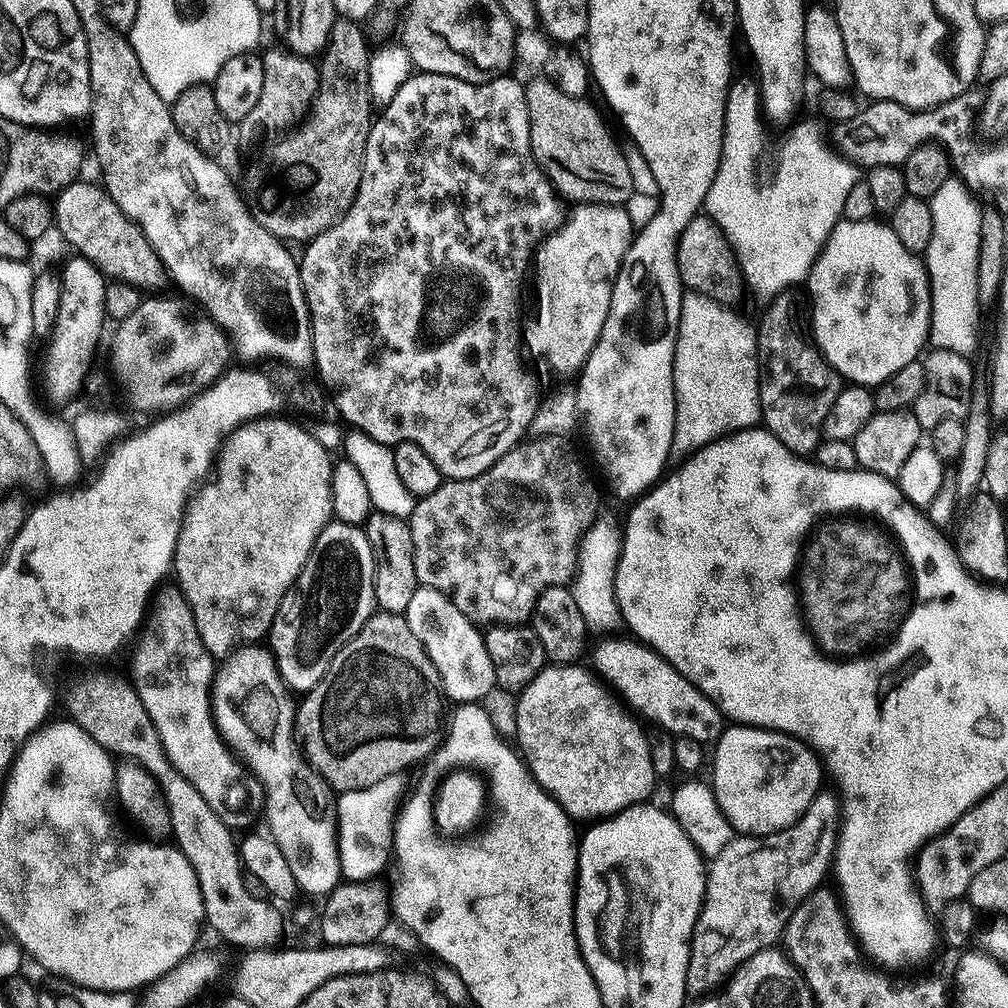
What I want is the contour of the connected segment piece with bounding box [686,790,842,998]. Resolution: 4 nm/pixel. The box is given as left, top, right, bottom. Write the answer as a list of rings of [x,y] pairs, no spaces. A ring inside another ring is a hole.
[[[821,790],[816,793],[808,809],[788,828],[769,836],[737,835],[728,843],[726,850],[722,850],[722,854],[714,857],[707,869],[708,885],[704,895],[704,908],[694,926],[690,946],[690,962],[686,974],[689,997],[699,998],[711,993],[717,986],[723,985],[751,956],[758,954],[763,948],[773,947],[783,937],[784,927],[788,925],[794,910],[810,893],[825,883],[824,875],[827,872],[829,874],[833,867],[841,819],[842,804],[837,793]]]

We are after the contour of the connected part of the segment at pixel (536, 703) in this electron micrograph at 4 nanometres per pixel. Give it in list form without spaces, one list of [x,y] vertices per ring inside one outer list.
[[[545,666],[529,684],[519,690],[516,696],[515,743],[528,769],[532,771],[532,777],[555,798],[564,813],[576,822],[595,822],[613,816],[631,804],[645,803],[658,781],[654,774],[652,744],[644,737],[638,724],[640,722],[631,715],[626,716],[612,704],[609,693],[590,672],[588,674],[580,667]]]

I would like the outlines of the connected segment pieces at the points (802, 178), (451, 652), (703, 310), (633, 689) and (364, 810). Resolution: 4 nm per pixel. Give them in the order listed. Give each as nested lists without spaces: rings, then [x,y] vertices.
[[[733,79],[732,86],[728,90],[728,101],[726,102],[726,110],[724,111],[724,145],[722,146],[722,154],[720,155],[720,165],[714,174],[714,182],[706,190],[708,196],[704,200],[707,215],[711,216],[712,221],[722,230],[722,234],[728,239],[728,244],[732,247],[736,257],[737,265],[743,283],[756,296],[761,296],[764,302],[771,301],[773,298],[787,293],[788,288],[792,288],[796,283],[807,281],[808,272],[812,268],[812,264],[820,257],[820,252],[824,248],[824,244],[828,241],[828,235],[834,230],[834,226],[842,218],[842,206],[846,203],[846,193],[850,191],[856,183],[862,179],[862,172],[857,165],[853,164],[847,156],[841,154],[835,147],[830,146],[824,141],[824,132],[812,120],[804,120],[801,124],[796,124],[788,132],[788,137],[780,144],[780,149],[776,152],[776,169],[772,172],[769,180],[760,180],[760,155],[764,152],[764,124],[760,121],[760,112],[762,113],[762,101],[760,99],[760,89],[757,81]]]
[[[417,587],[406,615],[410,630],[418,634],[418,642],[422,642],[426,654],[430,654],[430,662],[434,662],[438,670],[444,695],[449,701],[470,704],[483,701],[483,696],[491,694],[492,688],[497,687],[496,666],[484,645],[484,636],[450,598],[433,588]]]
[[[689,291],[684,297],[672,367],[676,391],[672,452],[677,457],[687,457],[723,436],[761,423],[756,329],[736,310],[706,293]]]
[[[616,634],[609,636],[612,636],[609,640],[598,641],[596,649],[592,652],[592,664],[596,667],[595,675],[613,693],[616,691],[633,708],[631,711],[637,717],[645,716],[650,723],[657,724],[664,731],[661,733],[672,738],[701,742],[719,740],[721,732],[726,727],[726,720],[716,709],[714,702],[706,698],[706,694],[702,694],[691,682],[682,678],[682,674],[678,674],[678,670],[674,670],[670,662],[662,659],[648,645],[640,643],[635,638],[619,640]]]
[[[390,774],[390,778],[369,788],[339,793],[334,804],[336,844],[340,848],[340,874],[345,881],[368,882],[387,864],[389,867],[396,813],[406,790],[404,779],[401,774]]]

